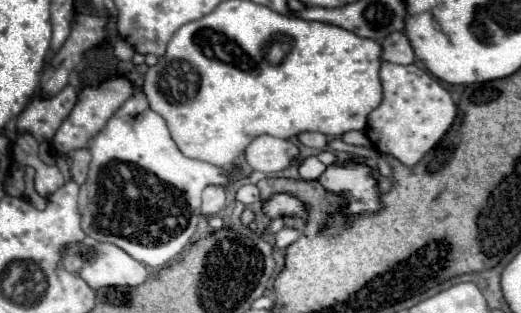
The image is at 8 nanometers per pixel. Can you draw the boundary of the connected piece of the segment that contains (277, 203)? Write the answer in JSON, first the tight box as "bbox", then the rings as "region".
{"bbox":[262,193,304,217],"region":[[[280,193],[280,195],[272,195],[262,211],[268,215],[268,217],[284,217],[284,215],[302,215],[304,213],[304,205],[300,199],[292,197],[292,195],[286,195],[286,193]]]}

